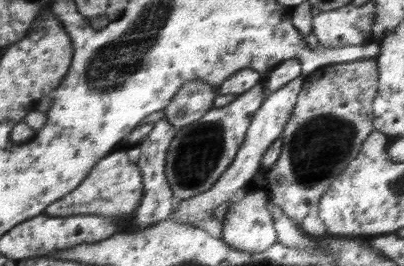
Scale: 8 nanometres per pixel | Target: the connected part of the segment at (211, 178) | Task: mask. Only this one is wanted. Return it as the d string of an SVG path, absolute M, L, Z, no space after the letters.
M261 81L261 86L253 86L249 94L240 94L221 108L212 106L205 116L176 131L168 148L164 171L175 197L185 200L207 193L221 179L245 140L251 119L268 95L268 86Z

